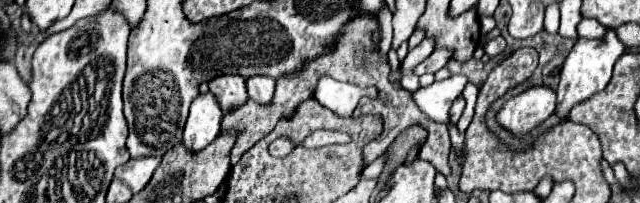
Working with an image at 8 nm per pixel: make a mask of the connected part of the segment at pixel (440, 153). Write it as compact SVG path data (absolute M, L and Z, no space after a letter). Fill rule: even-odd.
M435 123L435 127L437 127L439 141L433 141L433 135L429 133L427 142L420 149L419 158L425 161L433 161L437 171L441 171L443 175L449 175L451 173L451 169L447 165L447 157L449 157L449 149L451 149L449 131L447 131L447 125L443 125L443 123Z

